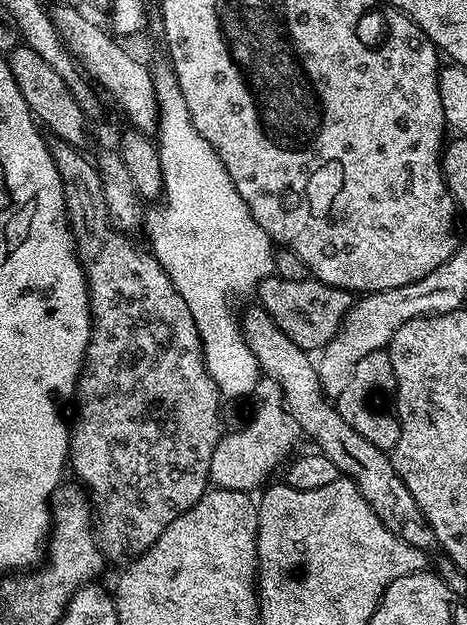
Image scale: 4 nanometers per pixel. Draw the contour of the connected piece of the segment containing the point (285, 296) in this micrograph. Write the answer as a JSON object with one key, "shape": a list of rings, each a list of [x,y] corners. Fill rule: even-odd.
{"shape":[[[280,274],[266,278],[255,289],[255,296],[261,307],[267,310],[267,314],[271,314],[279,330],[283,330],[283,334],[287,334],[287,338],[291,338],[295,346],[310,354],[325,348],[327,342],[335,338],[341,323],[345,321],[345,315],[355,303],[352,291],[336,288],[316,278],[289,281]]]}

